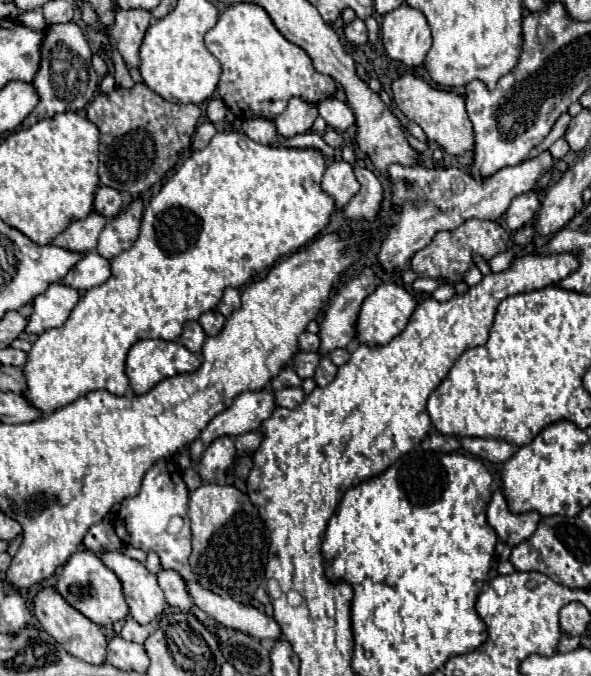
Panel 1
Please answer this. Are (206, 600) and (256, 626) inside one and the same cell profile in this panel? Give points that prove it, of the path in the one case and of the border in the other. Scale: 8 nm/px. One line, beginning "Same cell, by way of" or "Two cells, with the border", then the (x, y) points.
Same cell, by way of (232, 609)

